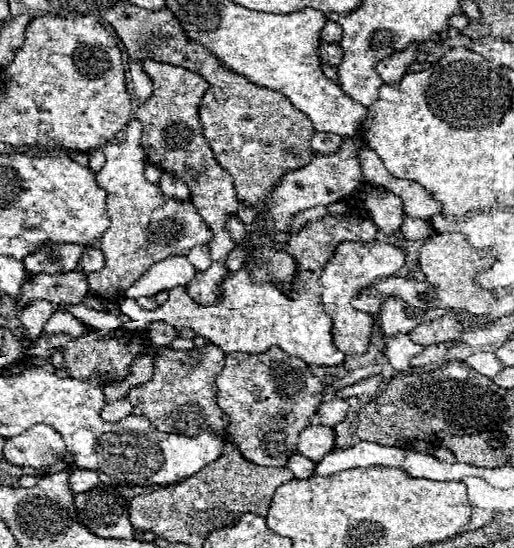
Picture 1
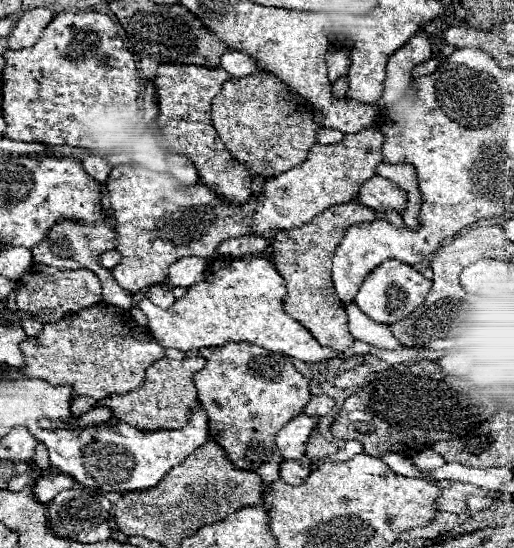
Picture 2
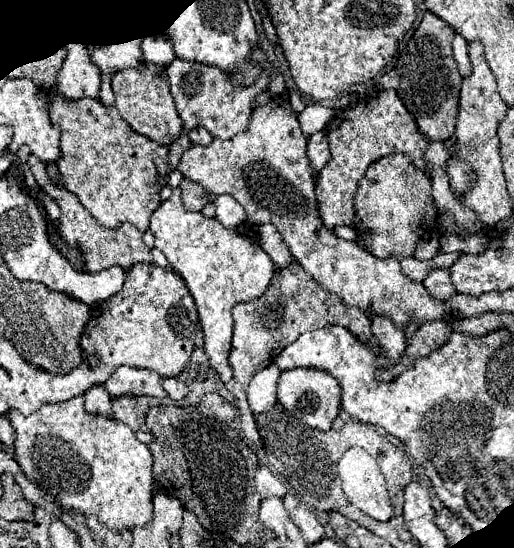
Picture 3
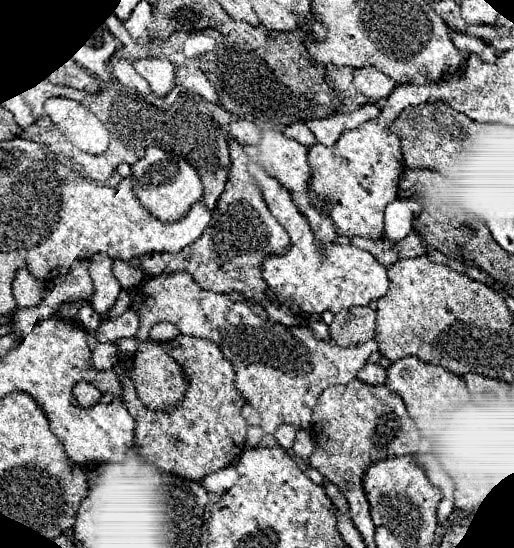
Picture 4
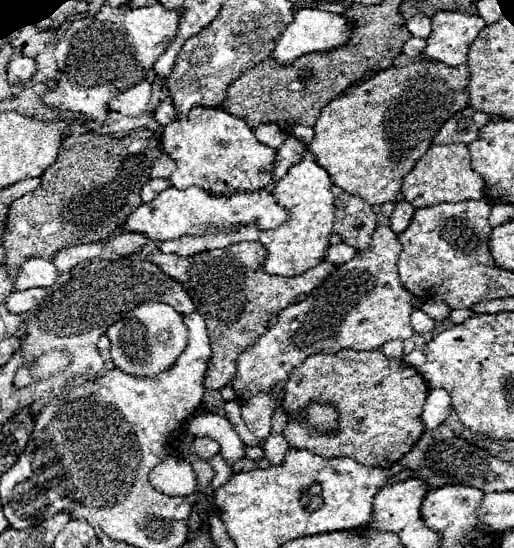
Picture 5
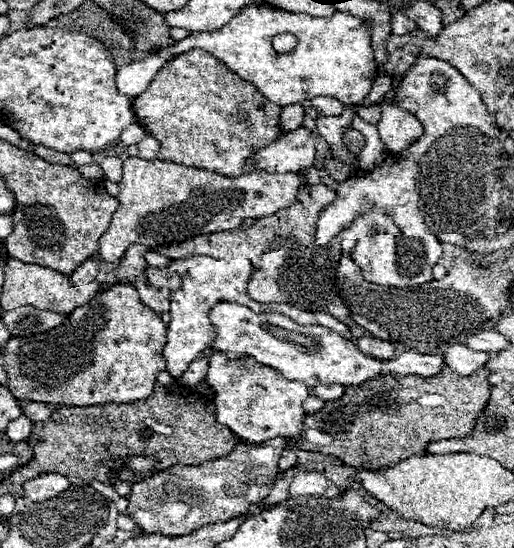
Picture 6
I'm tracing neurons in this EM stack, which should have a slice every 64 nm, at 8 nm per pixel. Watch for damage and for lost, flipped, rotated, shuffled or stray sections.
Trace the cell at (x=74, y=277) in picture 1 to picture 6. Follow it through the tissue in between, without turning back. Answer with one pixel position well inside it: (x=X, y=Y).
(x=30, y=290)

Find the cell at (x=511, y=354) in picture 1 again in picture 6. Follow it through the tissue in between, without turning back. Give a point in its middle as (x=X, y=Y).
(x=493, y=343)

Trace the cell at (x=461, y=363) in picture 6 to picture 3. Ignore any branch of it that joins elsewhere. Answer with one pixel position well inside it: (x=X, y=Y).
(x=272, y=514)

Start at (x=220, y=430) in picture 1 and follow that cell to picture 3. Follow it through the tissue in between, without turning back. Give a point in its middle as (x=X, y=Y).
(x=99, y=248)

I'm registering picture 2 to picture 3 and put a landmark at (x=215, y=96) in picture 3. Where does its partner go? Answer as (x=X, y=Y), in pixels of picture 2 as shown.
(x=80, y=228)

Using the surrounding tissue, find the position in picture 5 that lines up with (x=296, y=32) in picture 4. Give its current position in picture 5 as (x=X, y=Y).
(x=57, y=151)

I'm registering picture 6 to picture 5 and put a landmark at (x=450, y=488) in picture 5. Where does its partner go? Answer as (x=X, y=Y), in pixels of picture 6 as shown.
(x=154, y=2)

